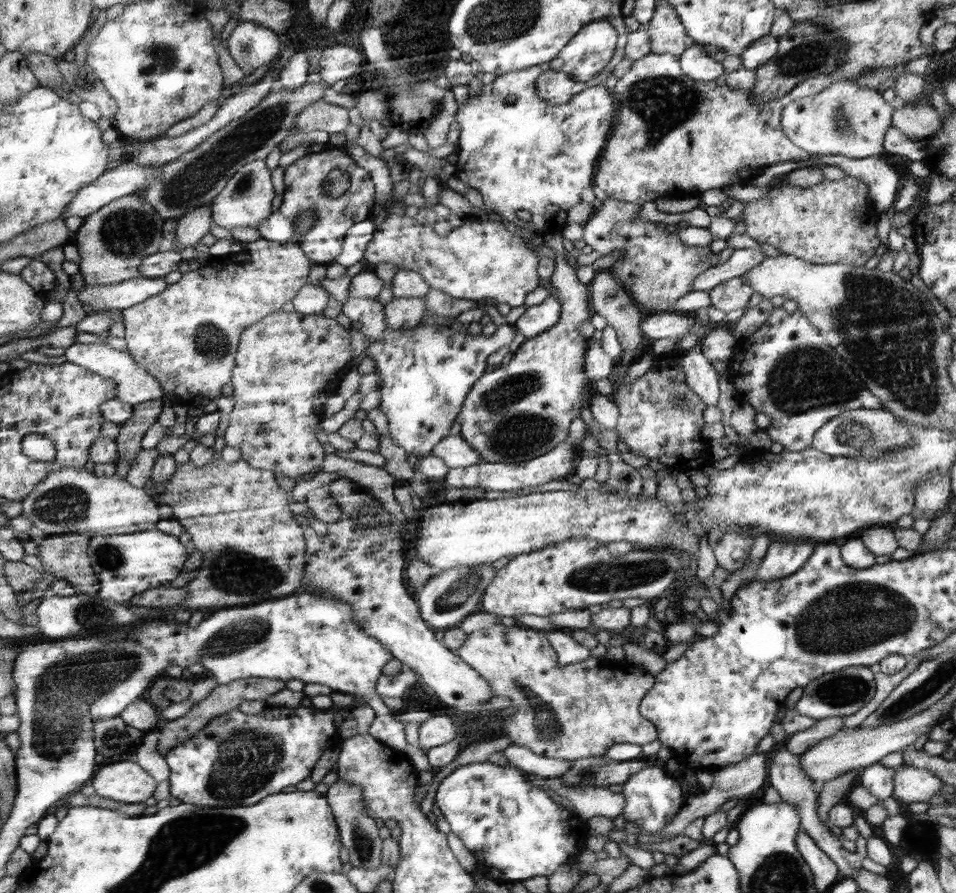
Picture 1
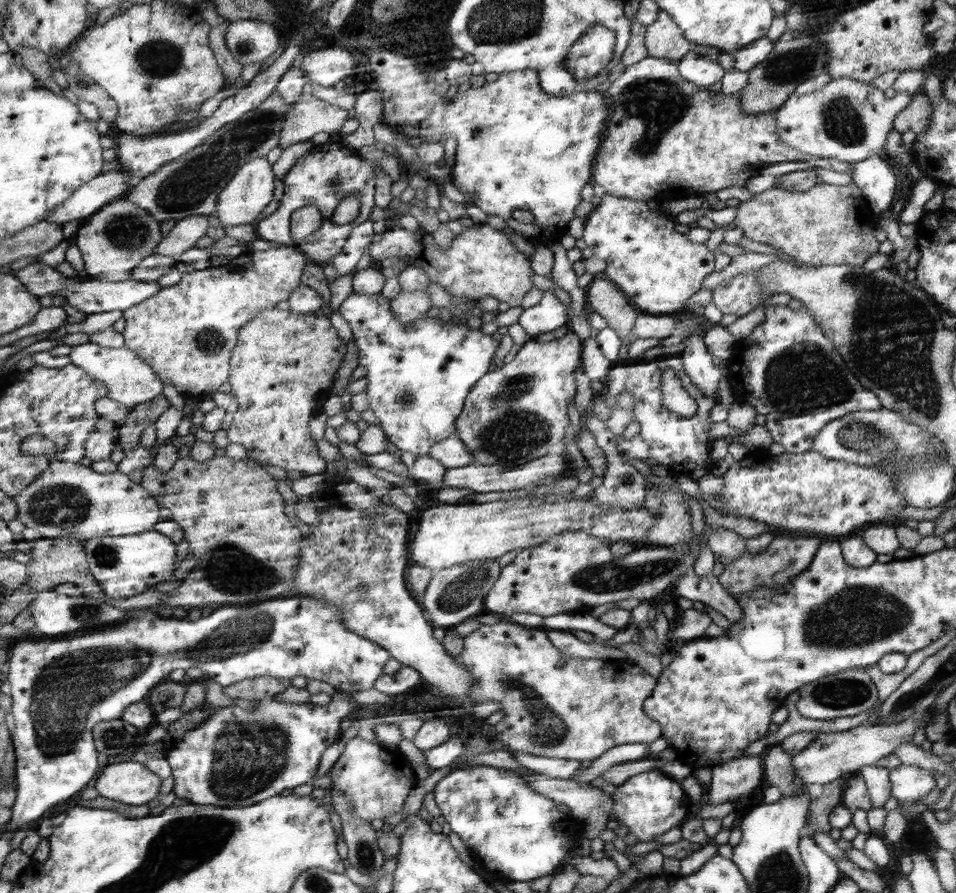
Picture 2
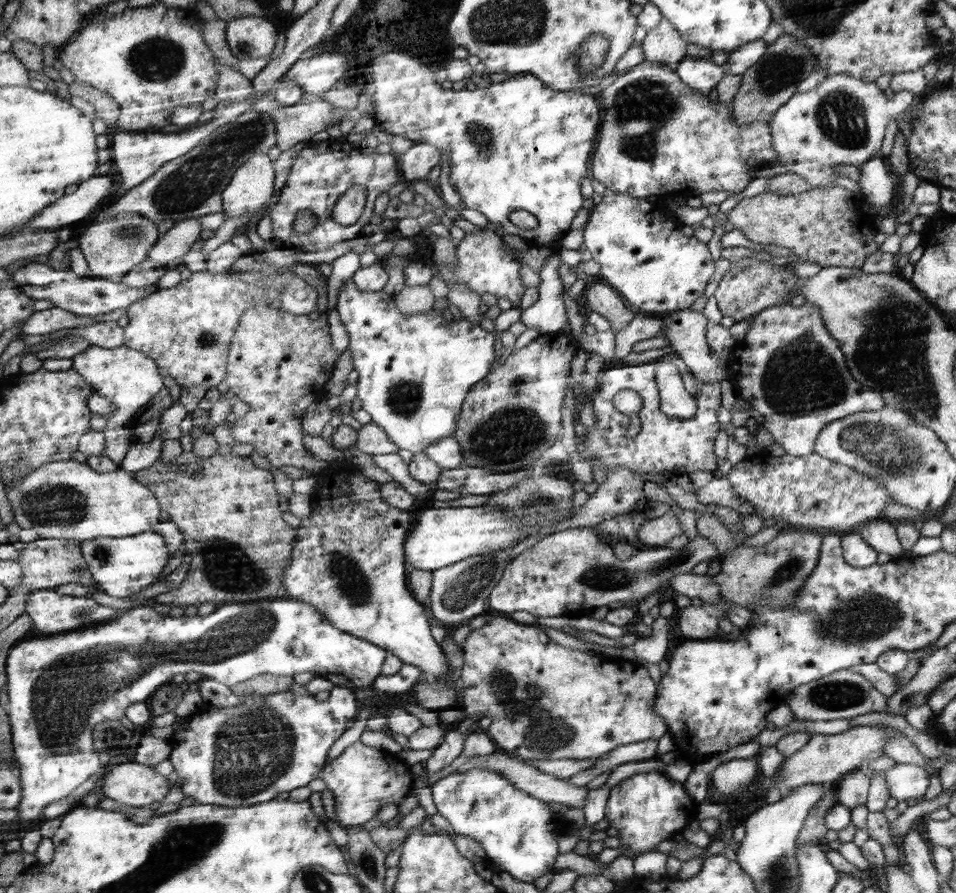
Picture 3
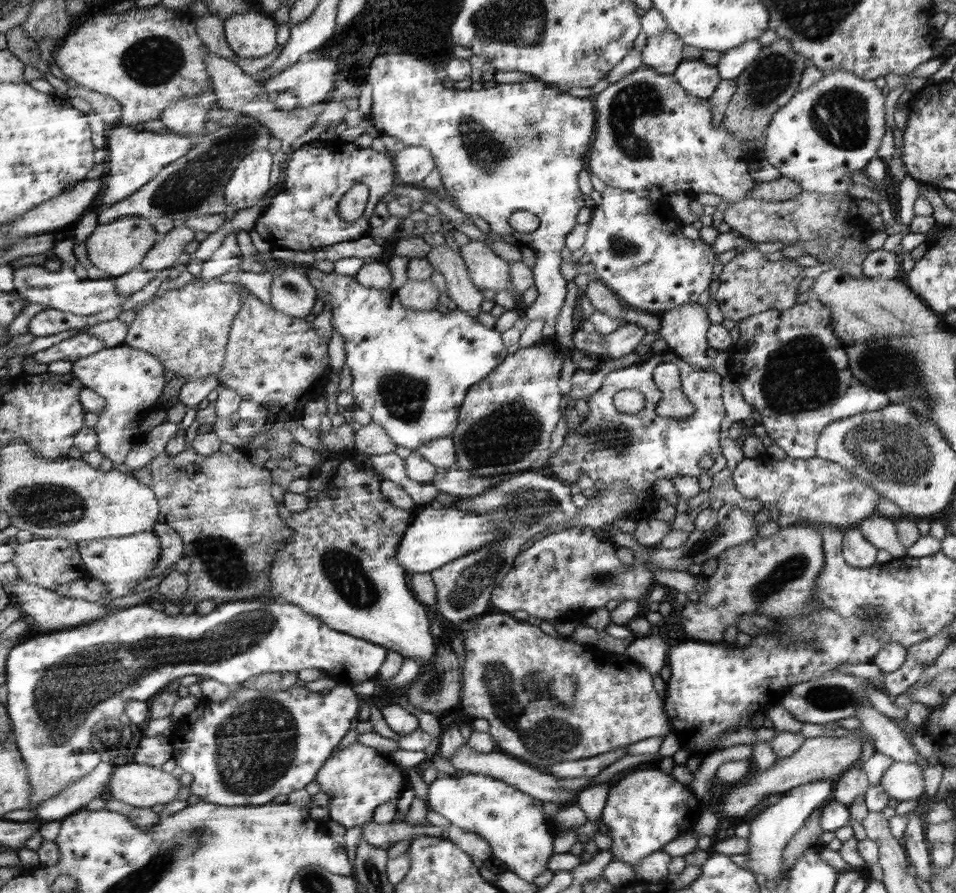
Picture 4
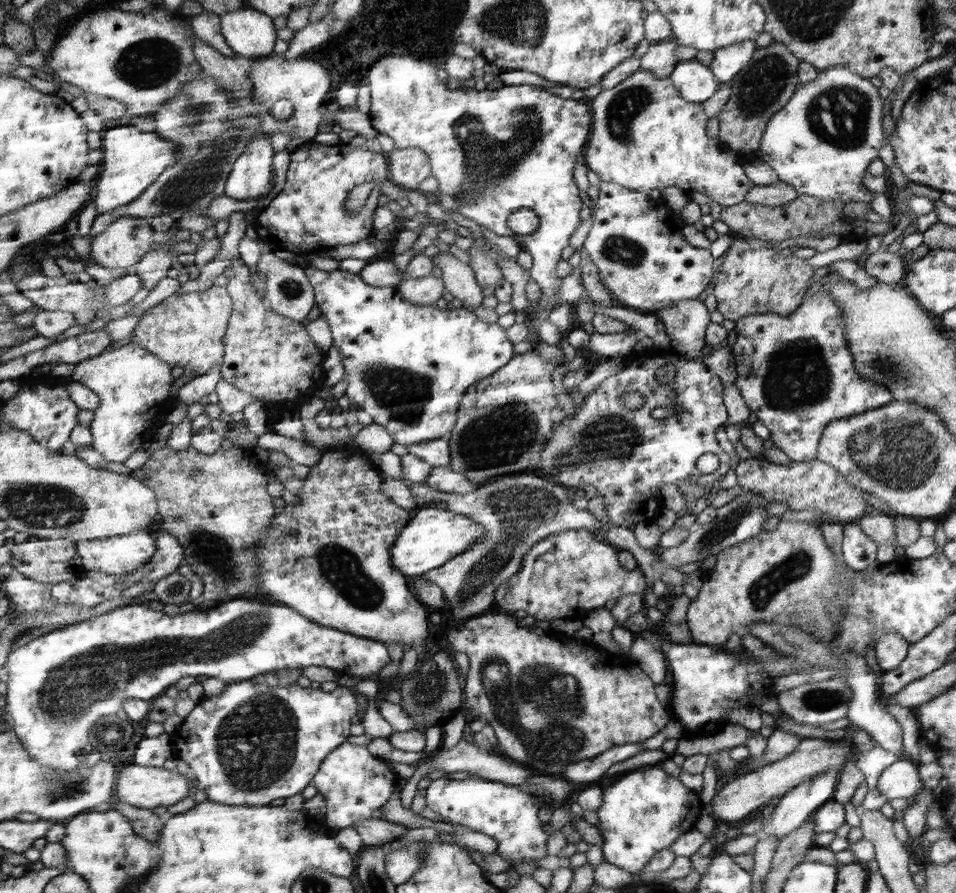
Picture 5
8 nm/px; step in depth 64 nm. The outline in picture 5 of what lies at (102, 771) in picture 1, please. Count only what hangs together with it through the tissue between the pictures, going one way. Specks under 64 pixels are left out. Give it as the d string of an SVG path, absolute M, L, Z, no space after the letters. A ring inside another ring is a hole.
M136 763L122 766L120 778L117 782L119 802L152 810L157 806L175 805L188 797L189 780L186 775L180 775L177 770L142 766Z

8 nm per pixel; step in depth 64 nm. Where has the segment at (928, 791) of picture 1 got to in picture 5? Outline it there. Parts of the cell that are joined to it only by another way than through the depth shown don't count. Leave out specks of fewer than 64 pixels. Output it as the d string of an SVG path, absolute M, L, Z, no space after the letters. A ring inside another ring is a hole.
M898 759L884 769L879 776L876 789L888 801L905 798L911 801L922 791L924 783L918 775L919 764L909 759Z

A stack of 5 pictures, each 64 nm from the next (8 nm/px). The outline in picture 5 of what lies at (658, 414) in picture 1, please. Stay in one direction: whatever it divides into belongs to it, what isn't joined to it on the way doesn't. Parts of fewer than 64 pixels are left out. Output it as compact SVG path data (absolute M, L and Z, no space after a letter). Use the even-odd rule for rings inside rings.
M665 351L665 352L654 352L654 356L646 357L646 356L637 356L637 358L630 361L624 369L620 370L617 374L612 376L606 377L605 380L598 385L598 388L592 391L585 396L584 404L582 407L576 409L576 415L570 419L562 420L562 423L555 428L554 436L550 437L549 442L546 444L546 447L542 449L540 453L538 453L538 459L536 460L536 472L538 475L547 476L550 480L557 480L561 485L565 485L566 487L570 486L570 488L577 488L578 491L584 490L584 485L592 484L597 488L598 494L602 494L602 498L604 498L605 510L607 515L610 518L610 522L612 522L616 526L622 526L624 528L629 527L631 524L639 523L641 525L646 525L648 522L652 522L658 518L656 514L658 514L658 506L662 504L662 496L660 496L660 486L662 484L677 484L678 481L683 480L695 480L698 484L704 489L706 486L712 488L712 484L718 480L722 475L725 475L728 472L729 468L731 467L731 459L728 454L722 451L722 448L718 446L718 441L716 438L716 430L726 422L726 408L723 405L723 387L724 384L721 381L721 377L717 374L712 373L709 369L706 368L706 365L702 361L689 361L684 356L681 356L673 351ZM666 364L673 364L676 367L676 376L672 382L665 382L665 384L660 384L656 380L656 369L664 366ZM625 392L640 392L644 399L644 404L642 408L638 410L628 410L623 406L623 402L621 402L621 394ZM658 407L676 407L676 408L683 408L683 410L679 411L678 416L675 414L674 416L669 416L668 418L656 419L652 417L652 410ZM706 453L712 453L718 456L720 460L720 465L718 468L710 473L710 474L703 474L701 471L698 470L696 467L696 461L700 456Z

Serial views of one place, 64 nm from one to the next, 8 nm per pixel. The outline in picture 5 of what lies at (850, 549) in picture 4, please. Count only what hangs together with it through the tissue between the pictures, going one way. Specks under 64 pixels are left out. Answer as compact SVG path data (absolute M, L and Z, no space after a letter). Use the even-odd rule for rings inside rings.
M845 523L844 542L841 544L843 562L854 571L863 571L876 560L877 546L869 536L864 534L861 526Z

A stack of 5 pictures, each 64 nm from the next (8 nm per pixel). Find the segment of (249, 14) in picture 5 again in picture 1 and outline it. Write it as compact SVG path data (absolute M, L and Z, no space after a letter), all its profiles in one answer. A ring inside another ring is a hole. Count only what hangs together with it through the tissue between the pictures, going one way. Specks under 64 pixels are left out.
M241 20L228 36L226 46L230 56L247 75L256 68L275 64L280 54L280 35L265 25Z

